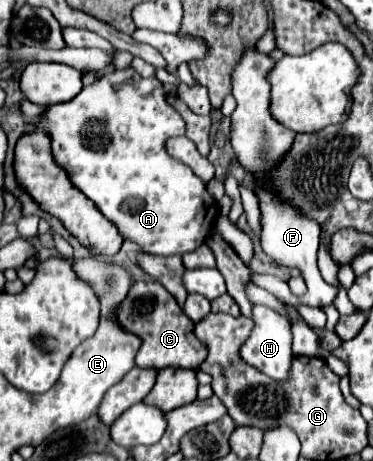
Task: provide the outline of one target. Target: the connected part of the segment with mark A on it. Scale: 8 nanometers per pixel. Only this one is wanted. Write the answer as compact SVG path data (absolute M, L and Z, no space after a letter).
M134 68L112 70L94 84L84 86L76 98L64 104L44 106L44 114L32 126L50 136L56 164L80 192L88 194L86 198L96 204L104 218L116 224L122 238L158 256L182 256L204 244L218 216L218 204L208 194L206 184L192 174L192 168L184 166L184 162L176 162L176 158L164 150L164 138L182 136L186 132L186 122L176 114L176 108L166 102L166 92L158 78L142 78Z

